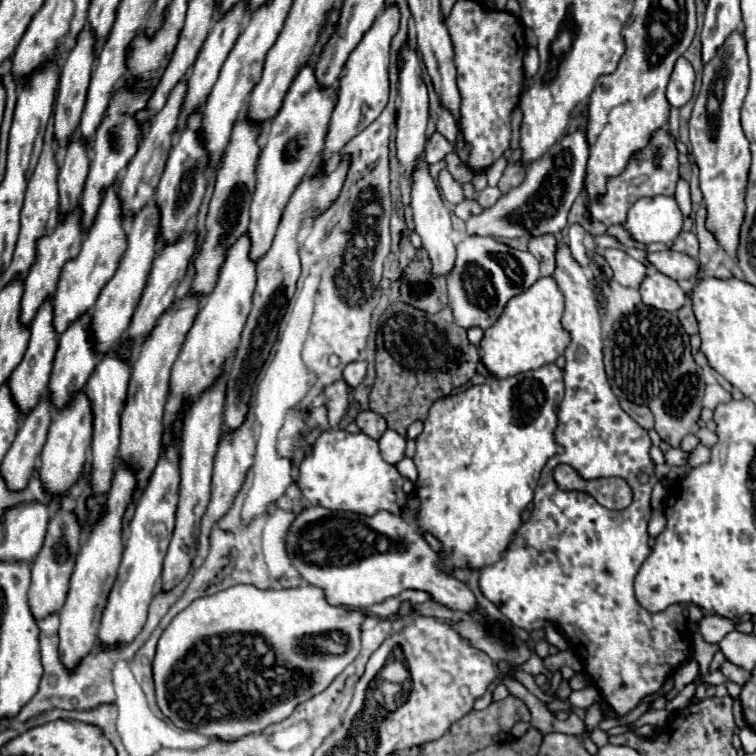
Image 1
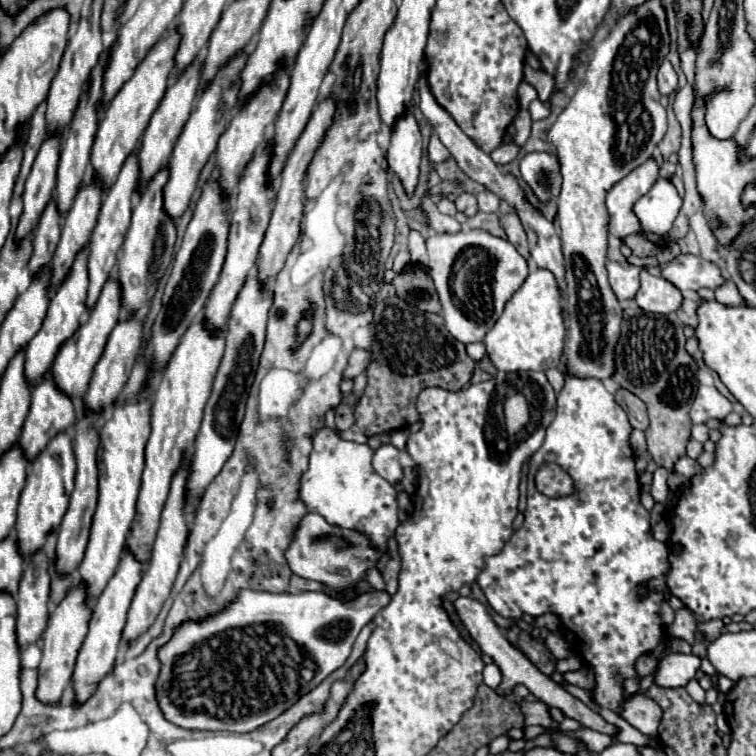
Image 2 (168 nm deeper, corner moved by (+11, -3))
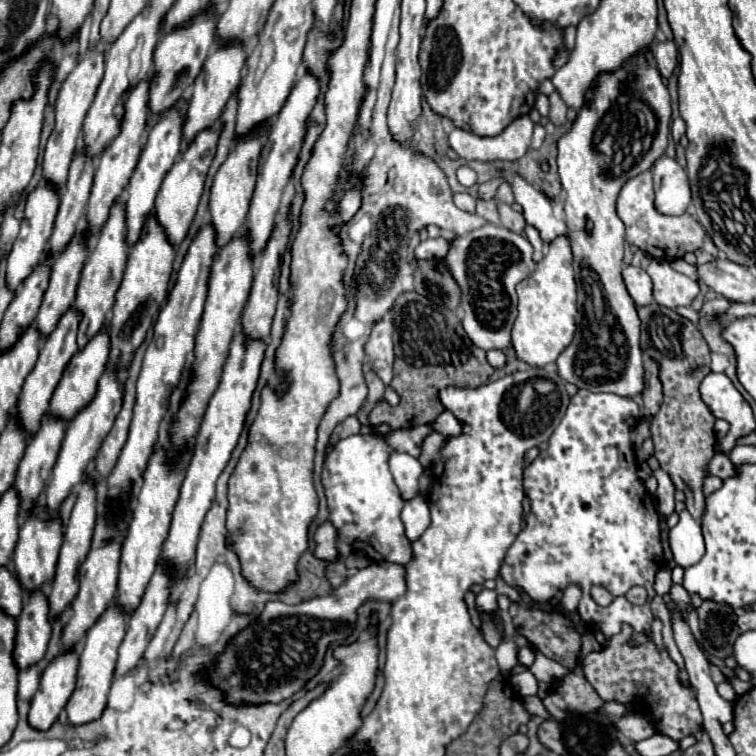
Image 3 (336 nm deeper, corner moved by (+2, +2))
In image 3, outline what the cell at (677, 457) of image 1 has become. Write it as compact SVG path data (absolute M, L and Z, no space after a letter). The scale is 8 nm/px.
M714 454L714 456L710 458L706 470L708 470L708 474L718 476L718 478L724 480L724 478L728 478L728 476L734 474L734 464L728 460L726 454Z

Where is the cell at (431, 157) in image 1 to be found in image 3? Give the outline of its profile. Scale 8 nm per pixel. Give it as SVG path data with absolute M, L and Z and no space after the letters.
M530 116L516 118L502 134L494 138L476 136L462 128L454 128L448 136L448 144L464 160L518 160L530 148L532 128L534 122Z

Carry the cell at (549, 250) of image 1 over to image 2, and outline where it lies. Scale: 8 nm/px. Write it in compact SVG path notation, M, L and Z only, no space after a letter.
M509 213L509 215L501 215L501 227L505 229L507 233L507 239L509 243L525 257L529 259L529 247L527 247L527 239L525 239L525 231L521 227L521 221L517 219L515 213Z

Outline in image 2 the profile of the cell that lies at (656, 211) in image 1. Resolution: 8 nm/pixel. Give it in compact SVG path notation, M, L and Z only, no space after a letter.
M659 177L655 185L633 207L641 221L643 231L667 235L677 213L681 209L681 197L669 179Z

